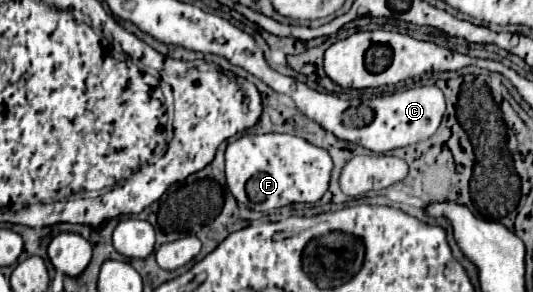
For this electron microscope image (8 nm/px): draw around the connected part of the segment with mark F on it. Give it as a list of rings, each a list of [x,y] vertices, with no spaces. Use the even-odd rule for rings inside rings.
[[[245,134],[227,144],[225,176],[231,194],[247,208],[269,212],[295,202],[317,202],[329,188],[331,156],[293,134]]]

